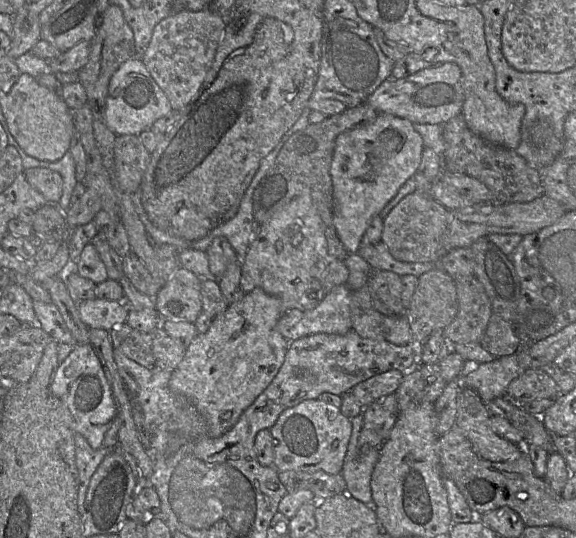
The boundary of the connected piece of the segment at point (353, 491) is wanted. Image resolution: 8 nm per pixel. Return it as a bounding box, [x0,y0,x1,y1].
[340,413,379,505]

